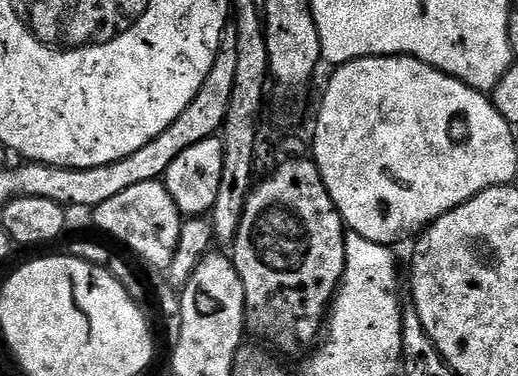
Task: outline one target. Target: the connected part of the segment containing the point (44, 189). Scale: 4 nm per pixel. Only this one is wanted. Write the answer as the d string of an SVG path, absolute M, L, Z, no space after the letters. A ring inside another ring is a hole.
M227 28L222 35L222 46L218 49L212 71L208 71L208 79L204 79L196 99L188 103L188 107L182 112L180 119L176 119L176 123L160 131L160 135L156 135L156 139L140 147L140 151L132 151L132 155L128 155L123 161L91 169L55 169L37 163L23 164L21 194L27 197L47 197L63 207L75 205L78 209L92 211L100 203L108 203L108 199L120 195L120 191L136 187L136 183L148 183L165 178L168 167L174 162L176 155L188 151L188 147L204 139L215 136L225 126L228 103L232 99L232 83L236 83L237 34L237 28Z

